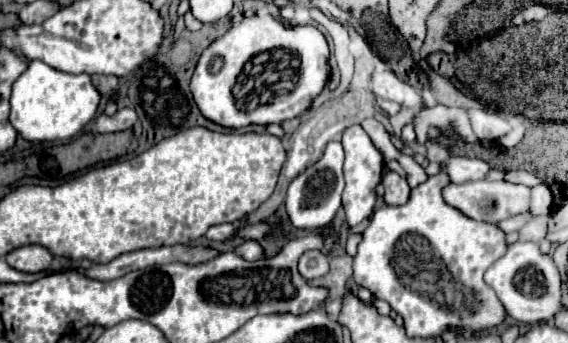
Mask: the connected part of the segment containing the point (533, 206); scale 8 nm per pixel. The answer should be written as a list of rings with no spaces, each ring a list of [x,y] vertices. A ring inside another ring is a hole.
[[[536,185],[532,187],[532,195],[530,195],[530,213],[532,217],[546,217],[550,215],[550,207],[552,207],[552,193],[546,185]]]

